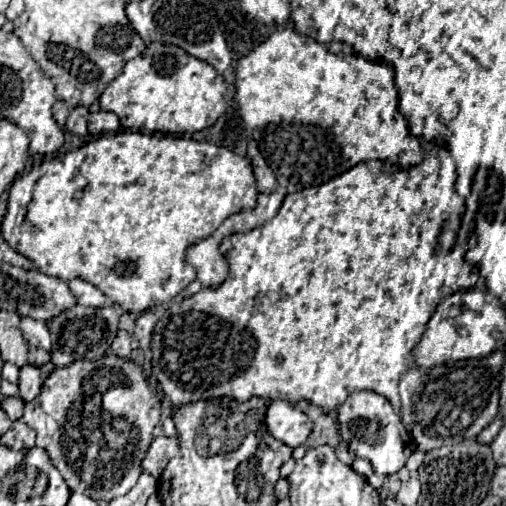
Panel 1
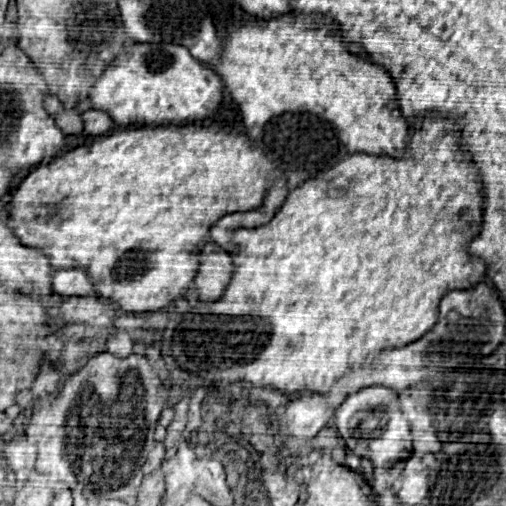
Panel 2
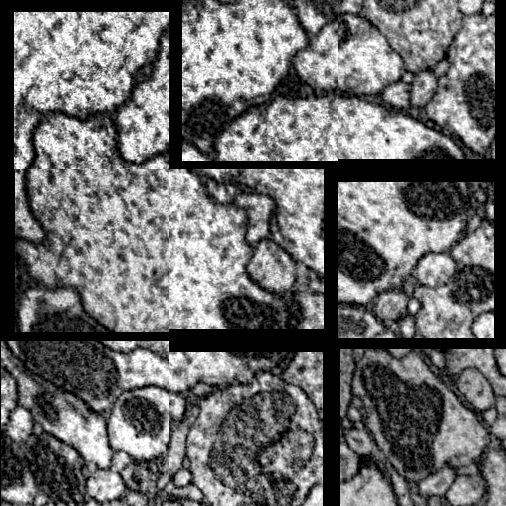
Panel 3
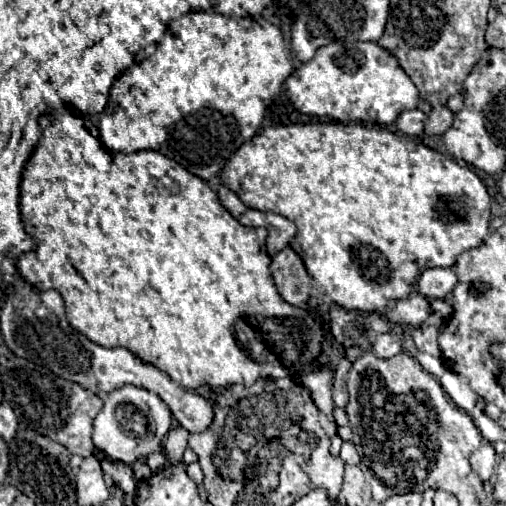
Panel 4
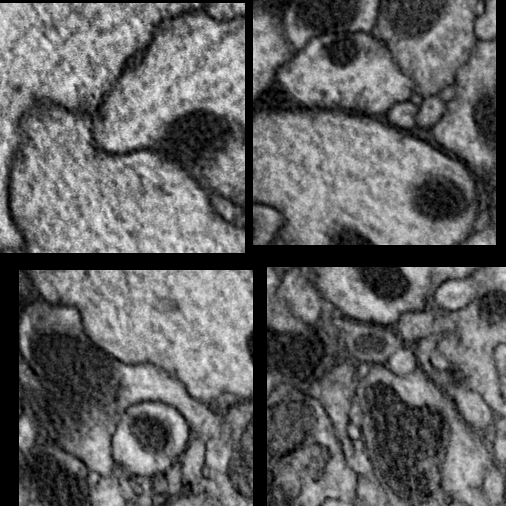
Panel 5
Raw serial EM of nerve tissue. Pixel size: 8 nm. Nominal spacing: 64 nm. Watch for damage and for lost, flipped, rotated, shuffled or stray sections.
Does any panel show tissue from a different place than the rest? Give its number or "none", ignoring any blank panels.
none

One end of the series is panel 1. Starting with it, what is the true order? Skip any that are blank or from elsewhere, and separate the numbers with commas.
1, 2, 4, 5, 3

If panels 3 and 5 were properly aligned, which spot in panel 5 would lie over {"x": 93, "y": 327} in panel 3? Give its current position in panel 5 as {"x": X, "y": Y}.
{"x": 90, "y": 346}

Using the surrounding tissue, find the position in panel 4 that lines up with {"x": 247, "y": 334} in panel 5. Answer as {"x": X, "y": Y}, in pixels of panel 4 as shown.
{"x": 229, "y": 318}

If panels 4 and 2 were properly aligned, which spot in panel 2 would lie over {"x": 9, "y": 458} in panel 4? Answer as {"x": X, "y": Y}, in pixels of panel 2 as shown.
{"x": 496, "y": 458}

